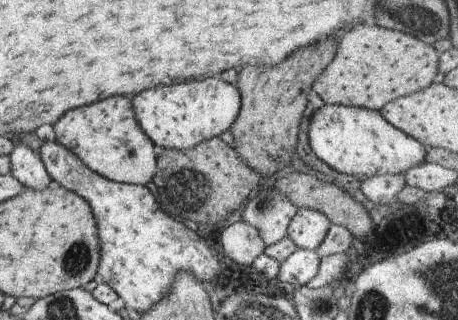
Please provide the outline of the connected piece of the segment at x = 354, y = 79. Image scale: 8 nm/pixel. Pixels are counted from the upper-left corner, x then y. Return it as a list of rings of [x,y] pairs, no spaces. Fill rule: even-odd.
[[[357,25],[343,37],[335,59],[313,83],[312,90],[326,104],[380,111],[386,103],[433,84],[438,73],[439,55],[433,45],[423,43],[409,33],[381,29],[377,25]]]

